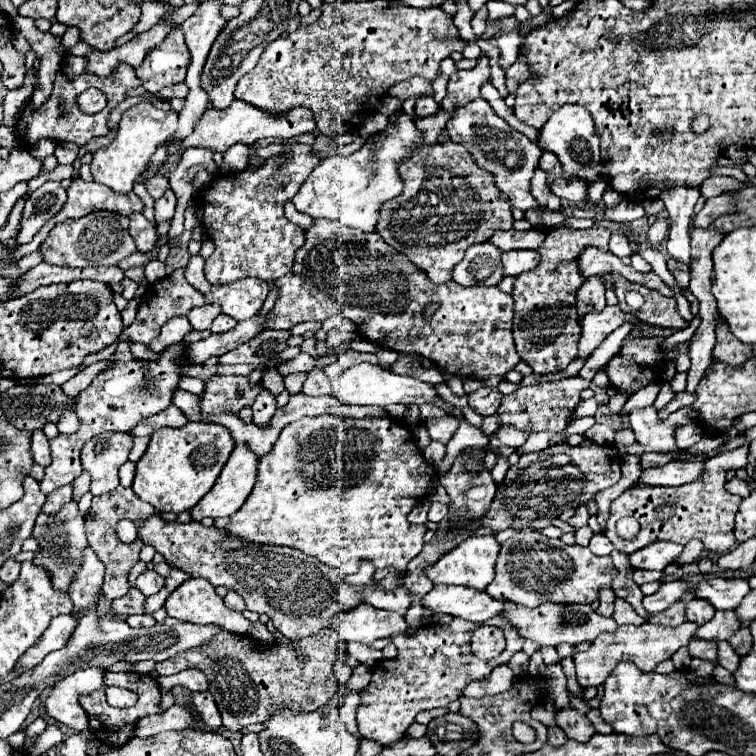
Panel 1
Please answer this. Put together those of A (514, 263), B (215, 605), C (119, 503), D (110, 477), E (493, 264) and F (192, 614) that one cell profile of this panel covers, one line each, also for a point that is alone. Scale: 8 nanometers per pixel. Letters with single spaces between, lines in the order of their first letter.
A
B F
C
D
E

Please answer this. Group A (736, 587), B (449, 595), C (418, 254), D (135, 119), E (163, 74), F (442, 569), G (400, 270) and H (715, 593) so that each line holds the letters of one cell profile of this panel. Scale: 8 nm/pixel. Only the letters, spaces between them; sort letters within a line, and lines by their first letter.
A H
B
C
D
E
F
G

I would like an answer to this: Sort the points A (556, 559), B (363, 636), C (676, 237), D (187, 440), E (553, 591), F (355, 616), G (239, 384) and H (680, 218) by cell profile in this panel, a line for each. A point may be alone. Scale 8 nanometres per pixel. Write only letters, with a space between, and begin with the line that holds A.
A E
B F
C H
D
G

